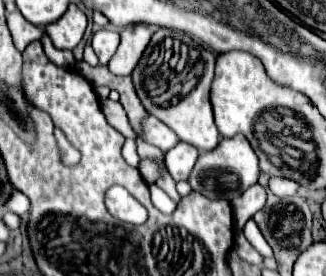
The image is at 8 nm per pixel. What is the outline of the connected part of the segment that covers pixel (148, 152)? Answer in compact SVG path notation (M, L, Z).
M143 140L137 142L137 152L139 152L139 158L161 158L163 156L161 150L157 150L151 144L145 144Z

